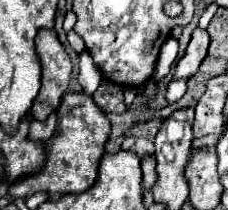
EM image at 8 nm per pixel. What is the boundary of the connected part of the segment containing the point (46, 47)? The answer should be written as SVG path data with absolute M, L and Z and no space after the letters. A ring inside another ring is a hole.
M41 29L35 43L43 73L41 73L41 91L31 107L31 115L35 119L45 121L59 107L61 97L69 87L71 61L53 29Z

